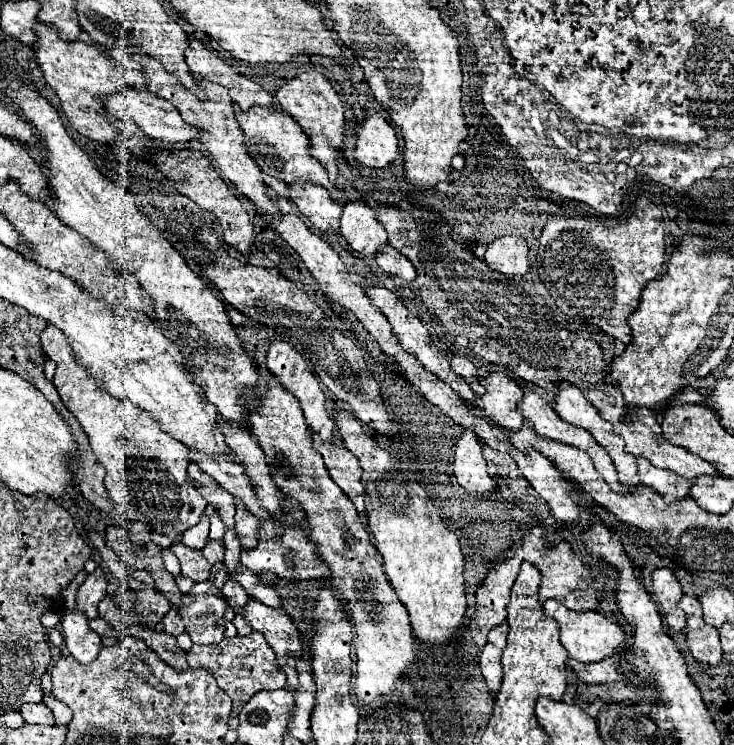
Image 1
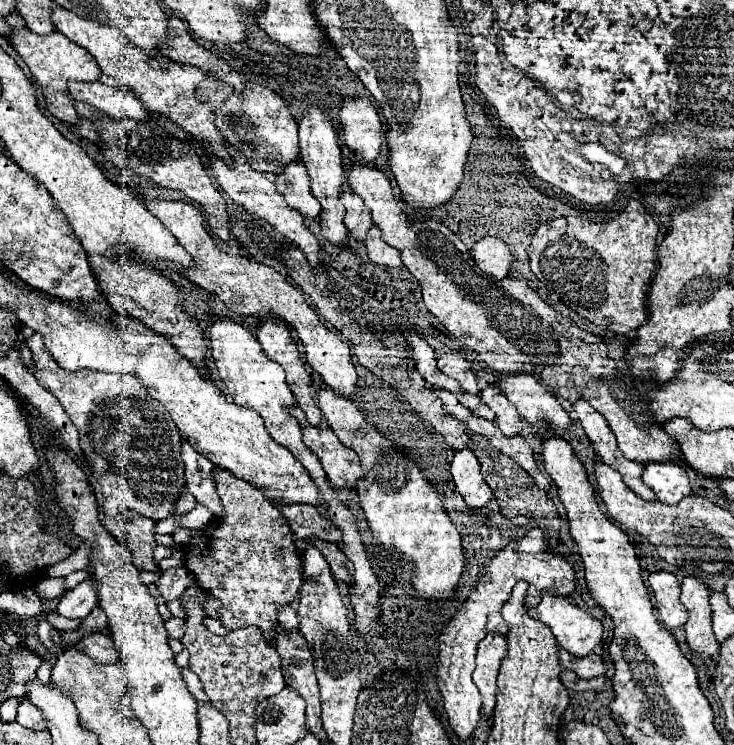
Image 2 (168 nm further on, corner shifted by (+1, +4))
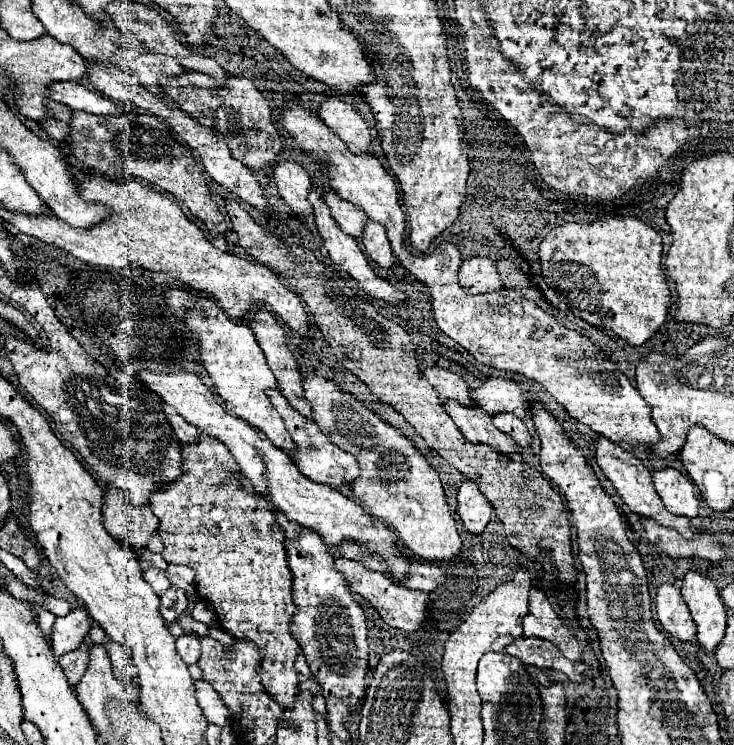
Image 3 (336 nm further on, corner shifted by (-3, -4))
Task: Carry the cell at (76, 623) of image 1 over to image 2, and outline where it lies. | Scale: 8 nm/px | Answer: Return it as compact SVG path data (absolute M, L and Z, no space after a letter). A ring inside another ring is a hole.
M99 632L95 634L89 634L87 638L83 638L77 648L81 652L85 652L87 656L91 656L95 662L99 664L113 664L113 662L119 662L121 656L119 656L119 650L115 648L111 636L103 636Z

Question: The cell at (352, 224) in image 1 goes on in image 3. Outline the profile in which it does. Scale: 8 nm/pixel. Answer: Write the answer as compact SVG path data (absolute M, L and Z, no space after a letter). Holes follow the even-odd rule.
M325 192L323 200L329 204L331 208L331 216L337 220L337 224L341 226L341 230L353 238L363 236L365 224L367 224L367 216L361 208L357 208L355 204L343 200L341 196L337 196L335 192Z

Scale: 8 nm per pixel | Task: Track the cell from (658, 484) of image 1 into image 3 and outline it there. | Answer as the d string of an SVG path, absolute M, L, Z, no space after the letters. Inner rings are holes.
M675 468L653 472L653 486L671 514L693 518L697 516L697 496L693 482Z

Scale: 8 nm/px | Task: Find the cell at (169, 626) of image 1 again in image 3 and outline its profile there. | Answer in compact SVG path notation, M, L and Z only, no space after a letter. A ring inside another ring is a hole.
M193 634L179 636L177 638L177 652L179 652L179 656L183 658L185 664L195 664L199 660L199 652L201 652L199 638L193 636Z

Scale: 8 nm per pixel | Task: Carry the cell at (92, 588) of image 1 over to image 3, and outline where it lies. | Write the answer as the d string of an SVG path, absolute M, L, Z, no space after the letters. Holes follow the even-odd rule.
M73 608L67 616L61 616L53 624L53 652L57 656L71 652L79 646L79 642L89 634L91 618L85 608Z

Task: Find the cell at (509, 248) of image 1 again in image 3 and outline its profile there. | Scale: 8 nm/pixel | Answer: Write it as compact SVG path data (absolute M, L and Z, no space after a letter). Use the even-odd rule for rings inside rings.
M487 256L465 260L459 268L459 284L471 292L497 292L503 288L497 264Z

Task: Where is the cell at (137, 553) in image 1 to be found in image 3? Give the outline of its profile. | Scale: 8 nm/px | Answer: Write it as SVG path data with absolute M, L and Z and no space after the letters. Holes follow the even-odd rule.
M113 500L103 504L103 524L121 542L129 544L137 556L147 548L147 542L159 532L159 524L151 508L135 508L133 504L123 504L125 500Z

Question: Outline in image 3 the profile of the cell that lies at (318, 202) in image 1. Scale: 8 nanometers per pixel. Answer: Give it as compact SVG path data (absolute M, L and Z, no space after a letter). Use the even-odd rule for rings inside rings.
M279 162L275 166L275 184L279 196L301 216L313 214L313 206L307 200L307 190L311 188L311 178L305 168L297 162Z

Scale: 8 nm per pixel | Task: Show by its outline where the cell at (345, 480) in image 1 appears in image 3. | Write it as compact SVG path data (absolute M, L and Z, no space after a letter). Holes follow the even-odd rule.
M271 390L267 396L269 396L271 404L275 406L275 410L281 414L281 418L285 420L285 428L287 428L287 432L291 434L291 438L297 444L297 452L295 452L293 460L295 460L297 468L309 480L319 482L319 484L327 484L331 488L341 488L341 486L349 486L361 474L361 468L359 468L355 456L351 456L349 452L341 450L339 446L335 446L333 442L329 442L329 438L317 428L317 424L313 420L301 416L299 412L295 412L295 408L291 408L291 404L287 402L287 398L283 398L279 390Z

